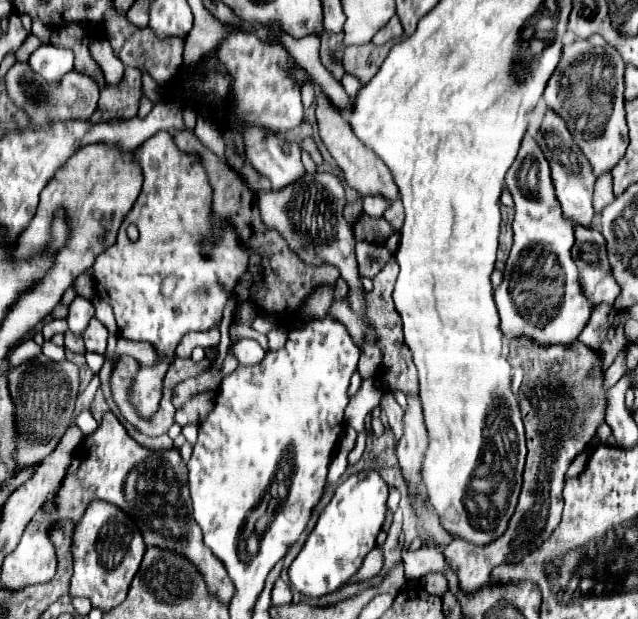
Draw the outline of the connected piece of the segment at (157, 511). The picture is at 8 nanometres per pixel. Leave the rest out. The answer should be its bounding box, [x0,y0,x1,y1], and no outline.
[54,411,234,603]

